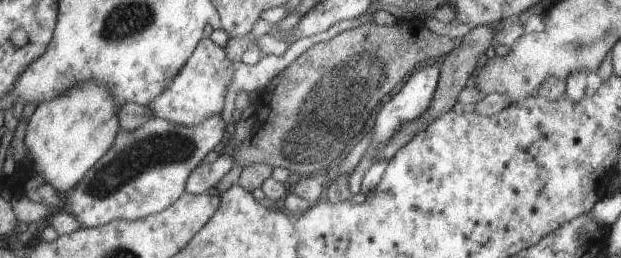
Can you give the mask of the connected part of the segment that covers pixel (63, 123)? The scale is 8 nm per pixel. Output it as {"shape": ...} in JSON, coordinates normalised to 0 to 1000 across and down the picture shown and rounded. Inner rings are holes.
{"shape":[[[135,318],[113,349],[103,349],[103,364],[87,372],[77,395],[61,403],[48,461],[42,473],[40,581],[52,605],[55,659],[68,682],[69,698],[82,713],[100,760],[126,717],[134,686],[158,636],[174,581],[185,562],[187,519],[195,504],[190,434],[195,415],[184,395],[174,341],[161,318]]]}

